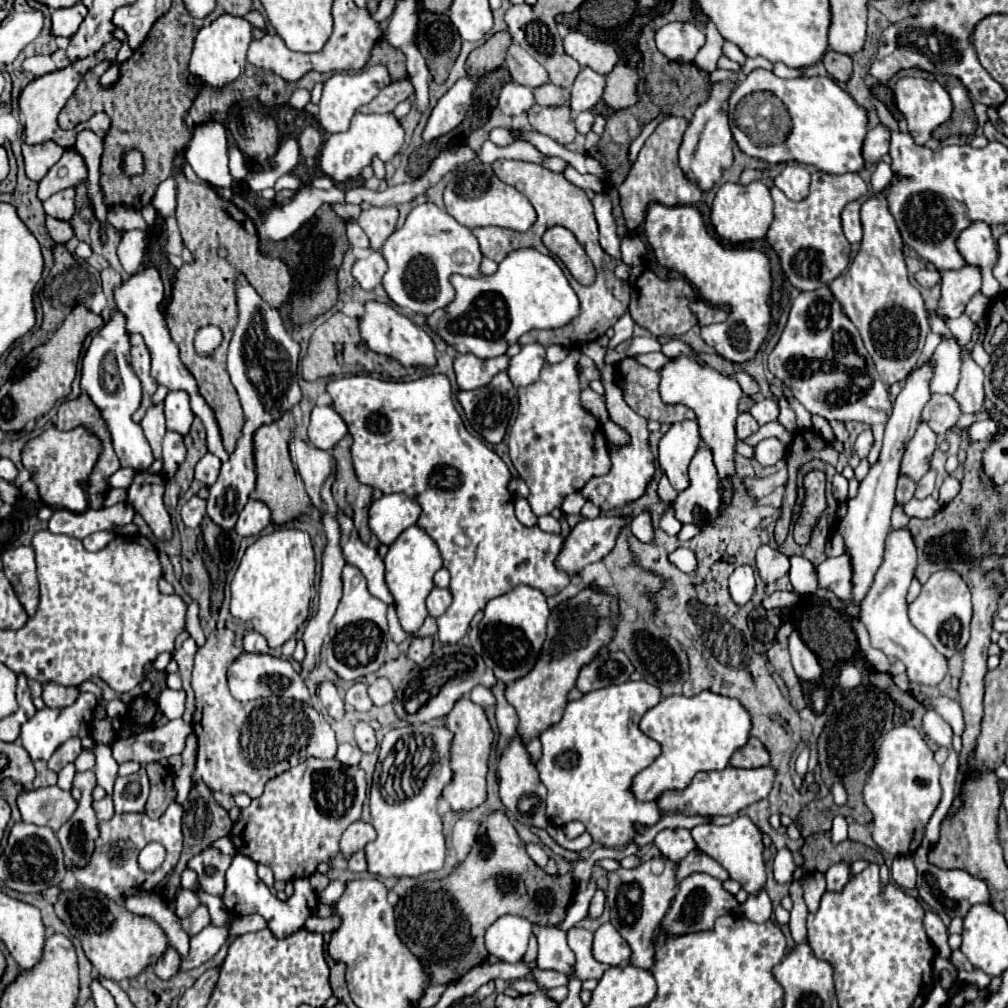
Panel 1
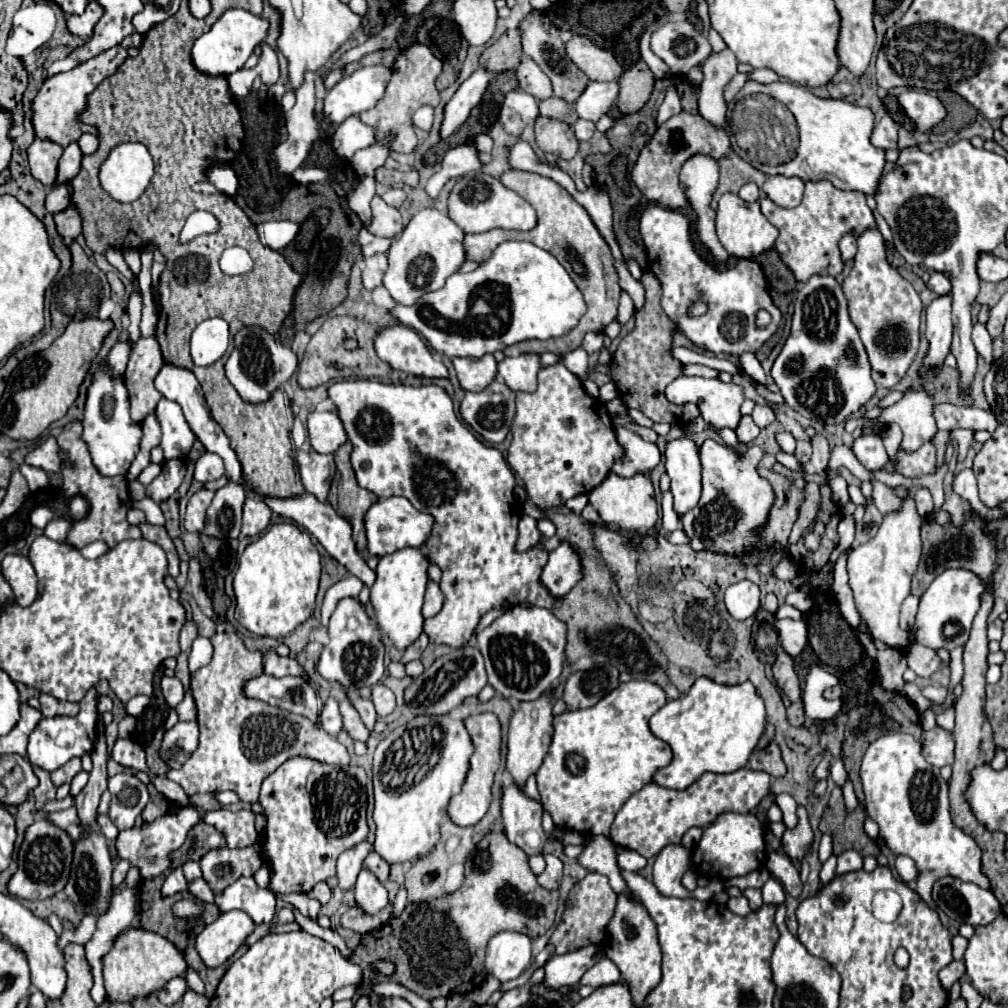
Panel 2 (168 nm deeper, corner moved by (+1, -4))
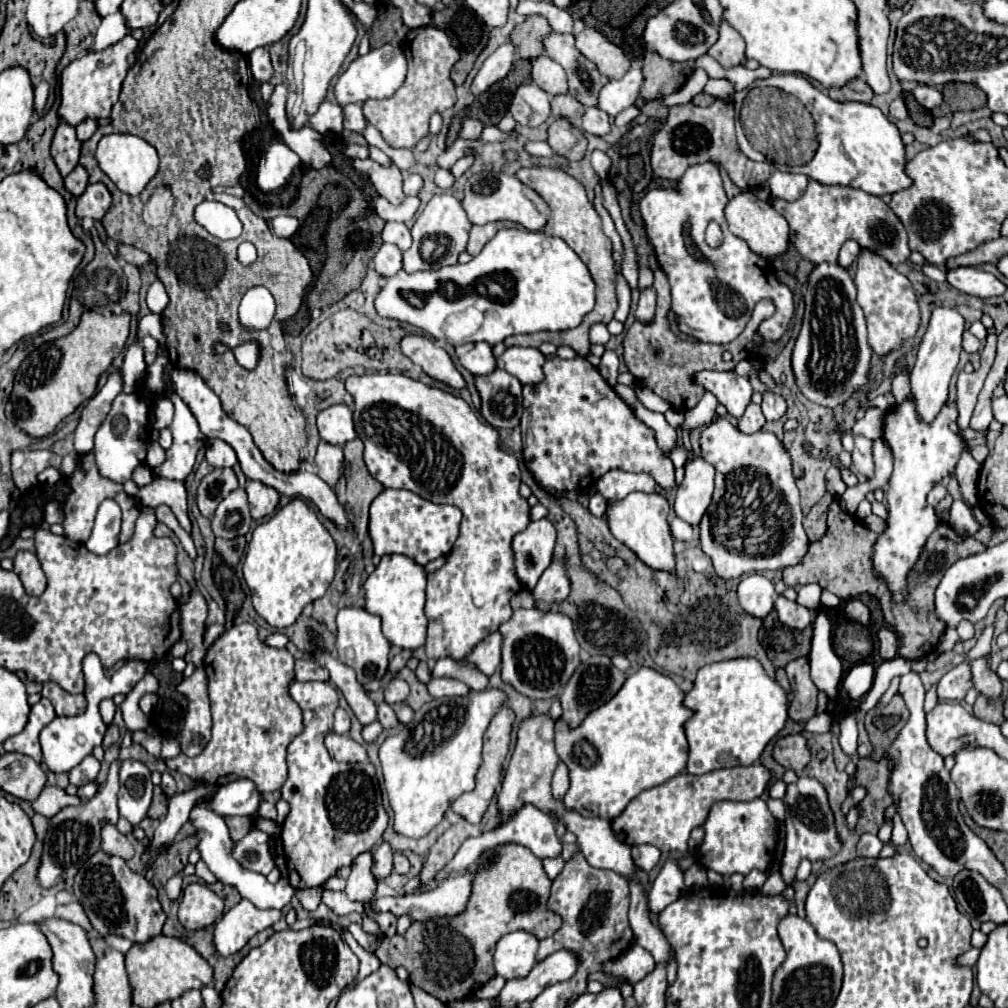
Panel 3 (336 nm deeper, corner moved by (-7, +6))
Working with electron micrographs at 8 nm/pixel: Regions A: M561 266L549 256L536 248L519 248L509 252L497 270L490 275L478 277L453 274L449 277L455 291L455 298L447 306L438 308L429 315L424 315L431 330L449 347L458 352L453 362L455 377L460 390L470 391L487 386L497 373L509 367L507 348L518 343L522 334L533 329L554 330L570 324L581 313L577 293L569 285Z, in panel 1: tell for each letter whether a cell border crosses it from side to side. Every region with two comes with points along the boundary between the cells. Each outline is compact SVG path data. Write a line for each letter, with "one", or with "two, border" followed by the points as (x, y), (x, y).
A: two, border (505, 354), (488, 358), (481, 358), (470, 352), (458, 355)

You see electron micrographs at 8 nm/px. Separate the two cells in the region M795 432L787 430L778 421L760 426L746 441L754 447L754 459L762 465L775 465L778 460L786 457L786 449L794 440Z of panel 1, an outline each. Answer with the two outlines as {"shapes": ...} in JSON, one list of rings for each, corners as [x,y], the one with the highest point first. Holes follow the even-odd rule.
{"shapes":[[[[773,421],[764,426],[760,426],[759,430],[754,432],[754,434],[751,434],[746,441],[751,447],[755,447],[759,442],[762,442],[766,438],[777,438],[777,440],[780,440],[784,446],[789,447],[792,440],[794,440],[794,437],[794,431],[787,430],[787,428],[778,421]]],[[[766,438],[754,447],[754,459],[762,465],[775,465],[778,460],[786,457],[787,447],[777,438]]]]}

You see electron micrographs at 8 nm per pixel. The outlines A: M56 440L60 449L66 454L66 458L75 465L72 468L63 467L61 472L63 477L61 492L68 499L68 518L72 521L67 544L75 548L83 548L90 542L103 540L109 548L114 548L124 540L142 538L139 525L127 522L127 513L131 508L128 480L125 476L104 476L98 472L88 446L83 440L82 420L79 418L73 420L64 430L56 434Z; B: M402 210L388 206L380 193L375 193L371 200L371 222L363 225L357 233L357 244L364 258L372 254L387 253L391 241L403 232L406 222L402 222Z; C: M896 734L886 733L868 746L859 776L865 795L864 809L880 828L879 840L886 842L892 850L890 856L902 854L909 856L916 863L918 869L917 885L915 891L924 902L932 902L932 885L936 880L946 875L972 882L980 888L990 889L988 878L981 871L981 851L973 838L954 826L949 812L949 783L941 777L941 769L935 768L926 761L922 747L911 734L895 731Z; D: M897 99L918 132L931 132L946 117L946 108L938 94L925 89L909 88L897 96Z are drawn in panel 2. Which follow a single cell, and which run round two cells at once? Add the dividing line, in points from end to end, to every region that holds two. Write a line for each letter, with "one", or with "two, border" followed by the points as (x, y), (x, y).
A: two, border (68, 500), (73, 495), (80, 495), (88, 504), (86, 513), (80, 519), (72, 521)
B: two, border (362, 227), (365, 227), (374, 235), (391, 240)
C: one
D: one

